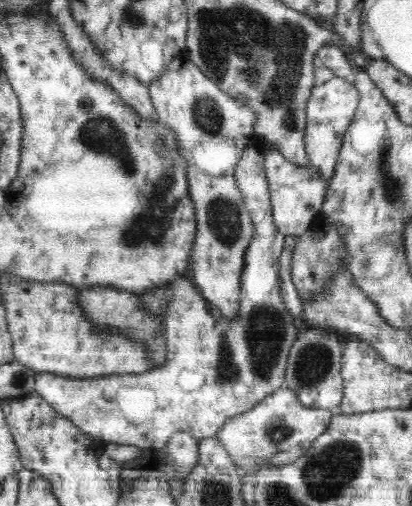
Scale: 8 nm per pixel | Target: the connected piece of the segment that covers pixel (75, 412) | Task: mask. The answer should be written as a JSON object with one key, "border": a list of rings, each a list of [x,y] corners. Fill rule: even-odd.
{"border":[[[245,147],[234,170],[236,185],[241,191],[254,224],[254,235],[248,244],[241,274],[240,312],[233,322],[217,322],[208,311],[209,303],[191,277],[186,274],[173,281],[167,290],[167,308],[162,324],[166,331],[167,360],[160,367],[141,374],[127,373],[90,379],[71,378],[53,373],[36,373],[35,391],[60,415],[95,440],[129,444],[142,449],[165,448],[175,432],[188,432],[198,441],[215,437],[231,418],[248,412],[258,402],[284,387],[289,354],[301,325],[285,307],[279,282],[280,256],[284,234],[278,231],[272,215],[265,153],[255,147]]]}

